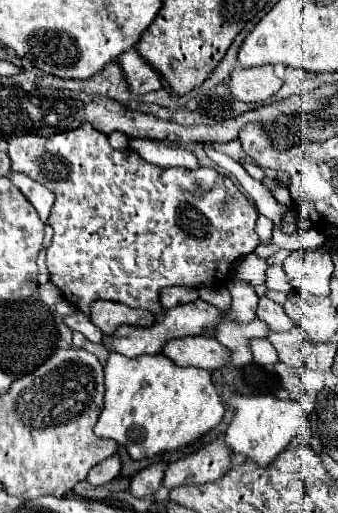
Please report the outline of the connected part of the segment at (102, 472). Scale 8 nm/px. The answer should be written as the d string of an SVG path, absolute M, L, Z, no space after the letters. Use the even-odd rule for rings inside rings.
M112 456L112 458L106 458L92 466L86 476L86 482L92 486L100 486L100 484L114 480L118 476L118 472L120 472L120 458Z

